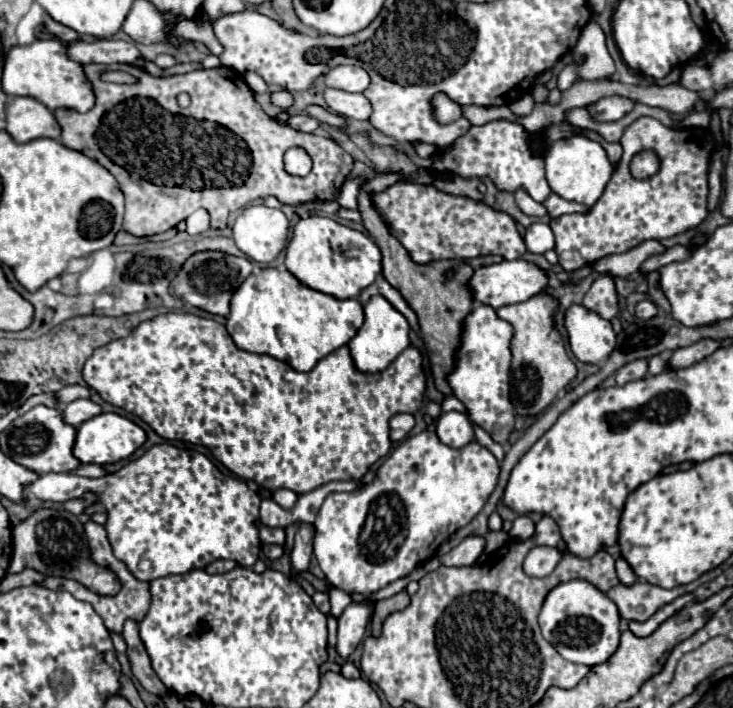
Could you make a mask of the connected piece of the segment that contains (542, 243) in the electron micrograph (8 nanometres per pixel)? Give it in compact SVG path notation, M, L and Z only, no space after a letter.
M533 223L531 227L527 227L523 239L525 239L529 253L545 253L545 251L555 247L553 231L545 223Z

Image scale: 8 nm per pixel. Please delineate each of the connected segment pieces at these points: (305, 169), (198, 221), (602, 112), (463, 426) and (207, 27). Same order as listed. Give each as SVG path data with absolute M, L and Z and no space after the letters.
M291 147L283 157L285 171L289 174L304 177L312 168L312 160L305 149Z
M195 211L187 219L187 233L189 235L201 235L203 231L209 229L209 213L207 211Z
M609 96L587 107L596 121L617 121L633 109L633 101L626 97Z
M449 411L437 421L437 437L449 447L465 447L473 441L473 425L465 413Z
M207 21L177 23L175 25L175 35L181 37L183 41L201 41L201 43L205 43L213 55L223 53L223 45L217 41L217 37L213 33L213 27Z

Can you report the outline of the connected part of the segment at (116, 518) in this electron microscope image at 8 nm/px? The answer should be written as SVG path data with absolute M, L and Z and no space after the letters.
M169 443L151 447L143 457L127 463L121 471L101 477L87 479L75 473L47 473L37 481L25 485L27 493L33 493L43 501L65 503L81 497L85 491L97 493L99 501L107 509L107 535L113 545L113 553L121 559L137 579L159 579L173 573L187 573L193 569L205 569L217 559L233 559L243 567L253 567L259 553L261 541L255 521L259 519L259 495L247 487L245 481L223 475L203 453L179 449Z

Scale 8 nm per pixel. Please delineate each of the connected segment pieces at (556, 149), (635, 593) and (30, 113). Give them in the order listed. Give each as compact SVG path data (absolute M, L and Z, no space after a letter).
M567 137L553 141L545 151L545 177L553 193L567 201L583 203L583 205L595 205L595 201L601 197L605 185L609 183L613 173L613 165L607 159L605 149L587 137Z
M701 577L695 583L673 587L673 589L663 589L645 581L635 583L633 587L617 585L607 591L607 597L617 605L619 615L627 621L645 621L649 619L659 607L671 603L679 595L693 593L701 583L705 583L707 577Z
M13 97L5 107L7 133L17 143L27 143L39 137L59 139L61 127L53 113L33 97Z

